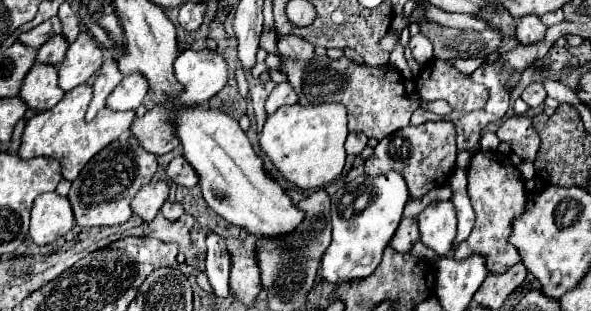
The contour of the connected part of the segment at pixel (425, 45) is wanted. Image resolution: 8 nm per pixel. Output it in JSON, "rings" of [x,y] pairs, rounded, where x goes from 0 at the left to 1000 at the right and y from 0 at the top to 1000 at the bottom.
{"rings":[[[706,109],[695,122],[695,180],[702,186],[702,199],[709,199],[712,212],[723,206],[729,186],[733,186],[733,148],[729,135],[716,116],[716,109]]]}

